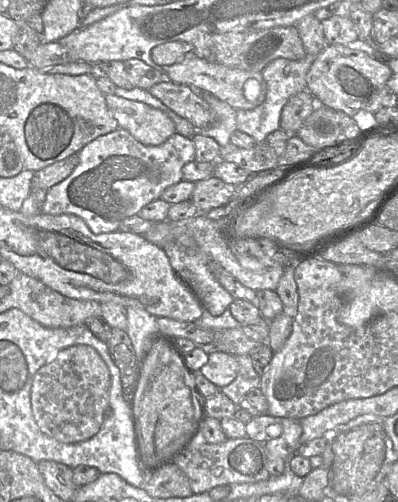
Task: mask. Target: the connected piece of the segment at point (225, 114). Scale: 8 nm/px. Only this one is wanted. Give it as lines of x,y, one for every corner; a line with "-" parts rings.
201,92
202,98
210,105
216,114
216,121
213,125
199,130
202,135
213,138
221,147
230,144
230,136
237,129
236,110
227,103
220,101
209,92

